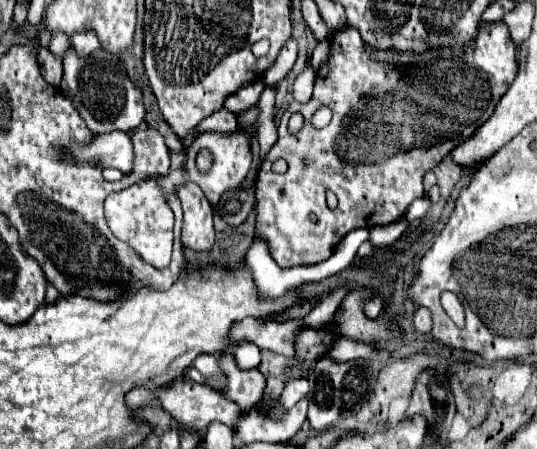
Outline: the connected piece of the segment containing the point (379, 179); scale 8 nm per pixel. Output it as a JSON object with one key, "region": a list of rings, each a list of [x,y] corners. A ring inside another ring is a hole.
{"region":[[[503,20],[499,22],[487,22],[481,26],[479,34],[477,34],[477,40],[473,46],[467,48],[467,52],[463,52],[463,60],[459,62],[459,54],[457,56],[447,56],[447,50],[441,50],[441,52],[427,52],[423,56],[419,56],[419,66],[411,66],[411,68],[405,68],[405,70],[397,70],[397,68],[391,68],[391,66],[385,66],[385,64],[379,64],[379,62],[373,62],[367,58],[365,54],[365,46],[363,46],[363,40],[359,36],[359,32],[355,28],[345,28],[343,32],[337,32],[331,36],[331,56],[327,60],[327,64],[317,72],[317,80],[315,80],[315,92],[313,92],[313,98],[307,102],[307,104],[297,104],[297,102],[291,102],[289,108],[285,110],[281,122],[279,122],[279,140],[277,144],[269,150],[269,154],[265,156],[263,164],[261,164],[261,170],[259,170],[259,176],[257,176],[257,184],[255,184],[255,194],[257,194],[257,236],[261,236],[263,240],[267,240],[267,246],[269,246],[269,252],[271,256],[275,256],[275,262],[281,266],[281,268],[293,268],[293,266],[311,266],[311,264],[317,264],[317,262],[323,262],[327,260],[335,246],[345,238],[345,234],[349,234],[351,230],[355,228],[373,228],[373,226],[379,226],[379,224],[391,224],[399,218],[403,218],[403,214],[407,212],[407,206],[415,200],[415,198],[421,198],[425,194],[423,190],[423,176],[433,170],[451,150],[453,146],[461,144],[463,140],[467,140],[469,136],[473,136],[485,122],[487,118],[493,114],[497,102],[501,100],[503,92],[507,92],[507,88],[511,86],[515,74],[517,74],[517,60],[515,60],[515,44],[511,42],[511,36],[507,32],[507,24],[503,24]],[[321,106],[327,106],[331,112],[333,112],[333,120],[327,128],[323,130],[317,130],[313,124],[311,124],[311,118],[313,114],[321,108]],[[295,112],[301,112],[303,118],[305,118],[305,128],[301,130],[299,136],[291,136],[287,132],[287,122],[289,122],[289,116],[295,114]],[[337,148],[391,148],[391,158],[385,158],[383,162],[379,164],[365,164],[365,162],[351,162],[347,158],[341,158]],[[277,158],[285,158],[289,162],[289,170],[285,174],[273,174],[271,172],[271,164],[273,160]],[[331,190],[335,192],[339,204],[335,210],[327,208],[327,202],[325,202],[325,192]]]}

